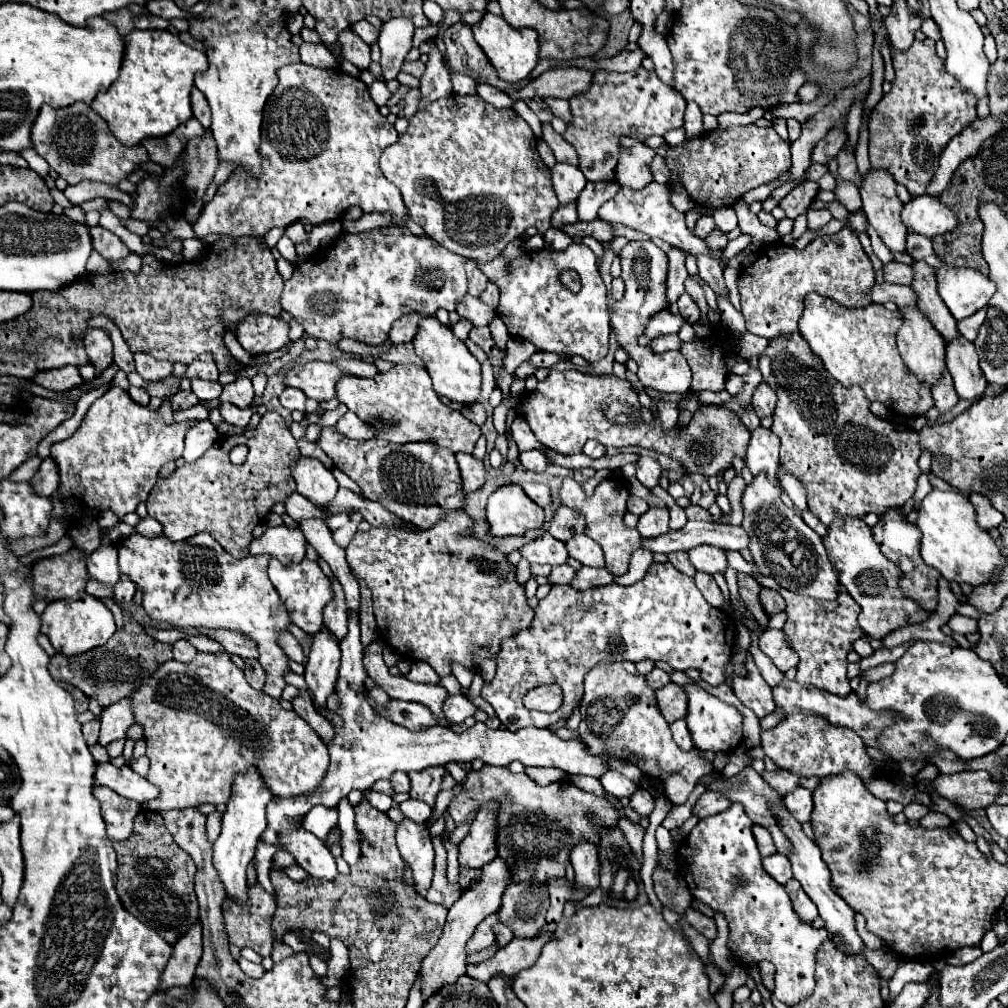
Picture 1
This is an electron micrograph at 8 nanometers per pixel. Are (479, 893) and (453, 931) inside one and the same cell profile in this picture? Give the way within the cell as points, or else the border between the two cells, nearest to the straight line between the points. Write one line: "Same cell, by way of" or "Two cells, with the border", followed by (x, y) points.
Same cell, by way of (469, 912)

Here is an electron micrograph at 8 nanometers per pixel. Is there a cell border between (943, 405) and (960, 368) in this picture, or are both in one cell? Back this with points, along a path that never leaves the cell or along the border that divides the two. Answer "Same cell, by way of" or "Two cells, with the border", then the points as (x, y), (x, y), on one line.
Two cells, with the border (946, 368), (951, 372), (956, 392), (959, 394), (960, 398)

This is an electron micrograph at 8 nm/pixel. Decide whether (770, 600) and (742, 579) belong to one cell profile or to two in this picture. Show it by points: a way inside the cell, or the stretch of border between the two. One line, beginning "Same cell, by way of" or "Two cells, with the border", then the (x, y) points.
Two cells, with the border (762, 588), (759, 591), (758, 598), (761, 607), (763, 607), (764, 609), (764, 612), (767, 613), (768, 616), (770, 616)

